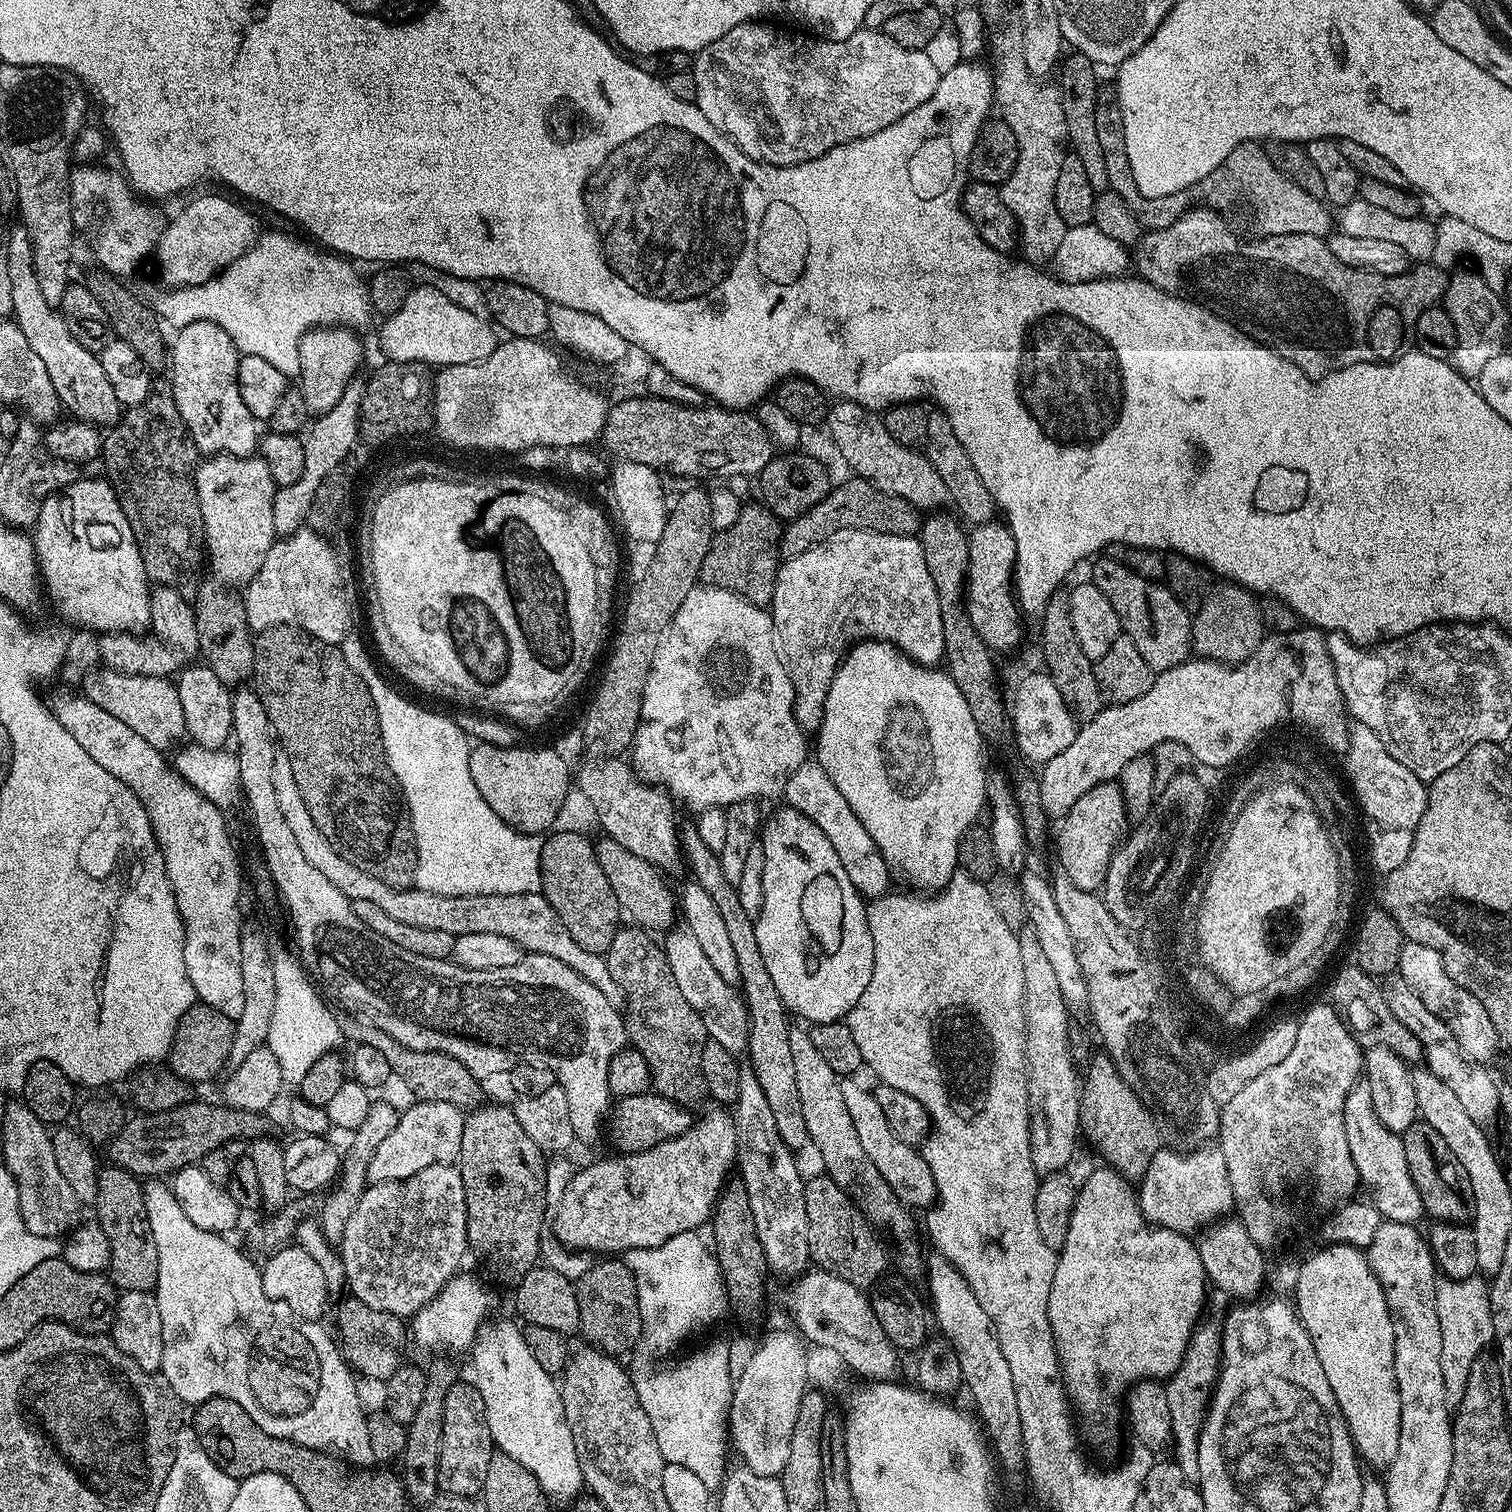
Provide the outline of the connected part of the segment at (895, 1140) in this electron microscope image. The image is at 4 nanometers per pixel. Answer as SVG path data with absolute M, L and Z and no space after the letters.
M845 1079L840 1085L842 1102L846 1102L846 1110L850 1114L850 1122L854 1122L854 1130L858 1142L862 1142L862 1150L866 1158L878 1170L880 1177L890 1186L896 1199L909 1209L927 1210L937 1203L934 1174L930 1174L930 1166L926 1166L923 1155L913 1145L902 1142L894 1130L890 1130L890 1122L886 1122L886 1114L882 1114L882 1106L878 1106L875 1091L859 1088L857 1081Z

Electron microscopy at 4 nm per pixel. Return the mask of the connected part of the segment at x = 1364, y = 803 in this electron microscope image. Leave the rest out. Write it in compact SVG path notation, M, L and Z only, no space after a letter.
M1348 725L1348 751L1343 753L1344 768L1352 783L1352 792L1360 803L1359 811L1369 820L1380 824L1381 829L1406 828L1415 830L1428 805L1428 789L1425 781L1419 780L1394 754L1386 750L1384 743L1370 730L1370 726Z

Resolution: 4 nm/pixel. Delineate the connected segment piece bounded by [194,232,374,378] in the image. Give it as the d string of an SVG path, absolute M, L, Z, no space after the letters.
M268 232L265 236L263 233L249 252L208 282L208 300L198 304L198 310L194 310L194 316L200 316L200 308L208 308L208 322L222 326L241 354L266 358L266 362L271 362L289 378L299 377L300 343L307 332L321 326L361 330L374 317L365 281L352 280L353 265L347 259L329 254L315 243L304 240L287 236L284 232Z

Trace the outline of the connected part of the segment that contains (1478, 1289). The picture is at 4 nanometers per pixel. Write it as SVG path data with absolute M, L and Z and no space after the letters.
M1483 1275L1468 1276L1465 1280L1441 1279L1436 1285L1436 1309L1438 1310L1438 1326L1442 1326L1442 1382L1446 1386L1449 1405L1460 1403L1466 1390L1466 1378L1470 1378L1470 1366L1479 1356L1485 1355L1488 1343L1493 1343L1492 1307L1488 1290L1490 1284Z

